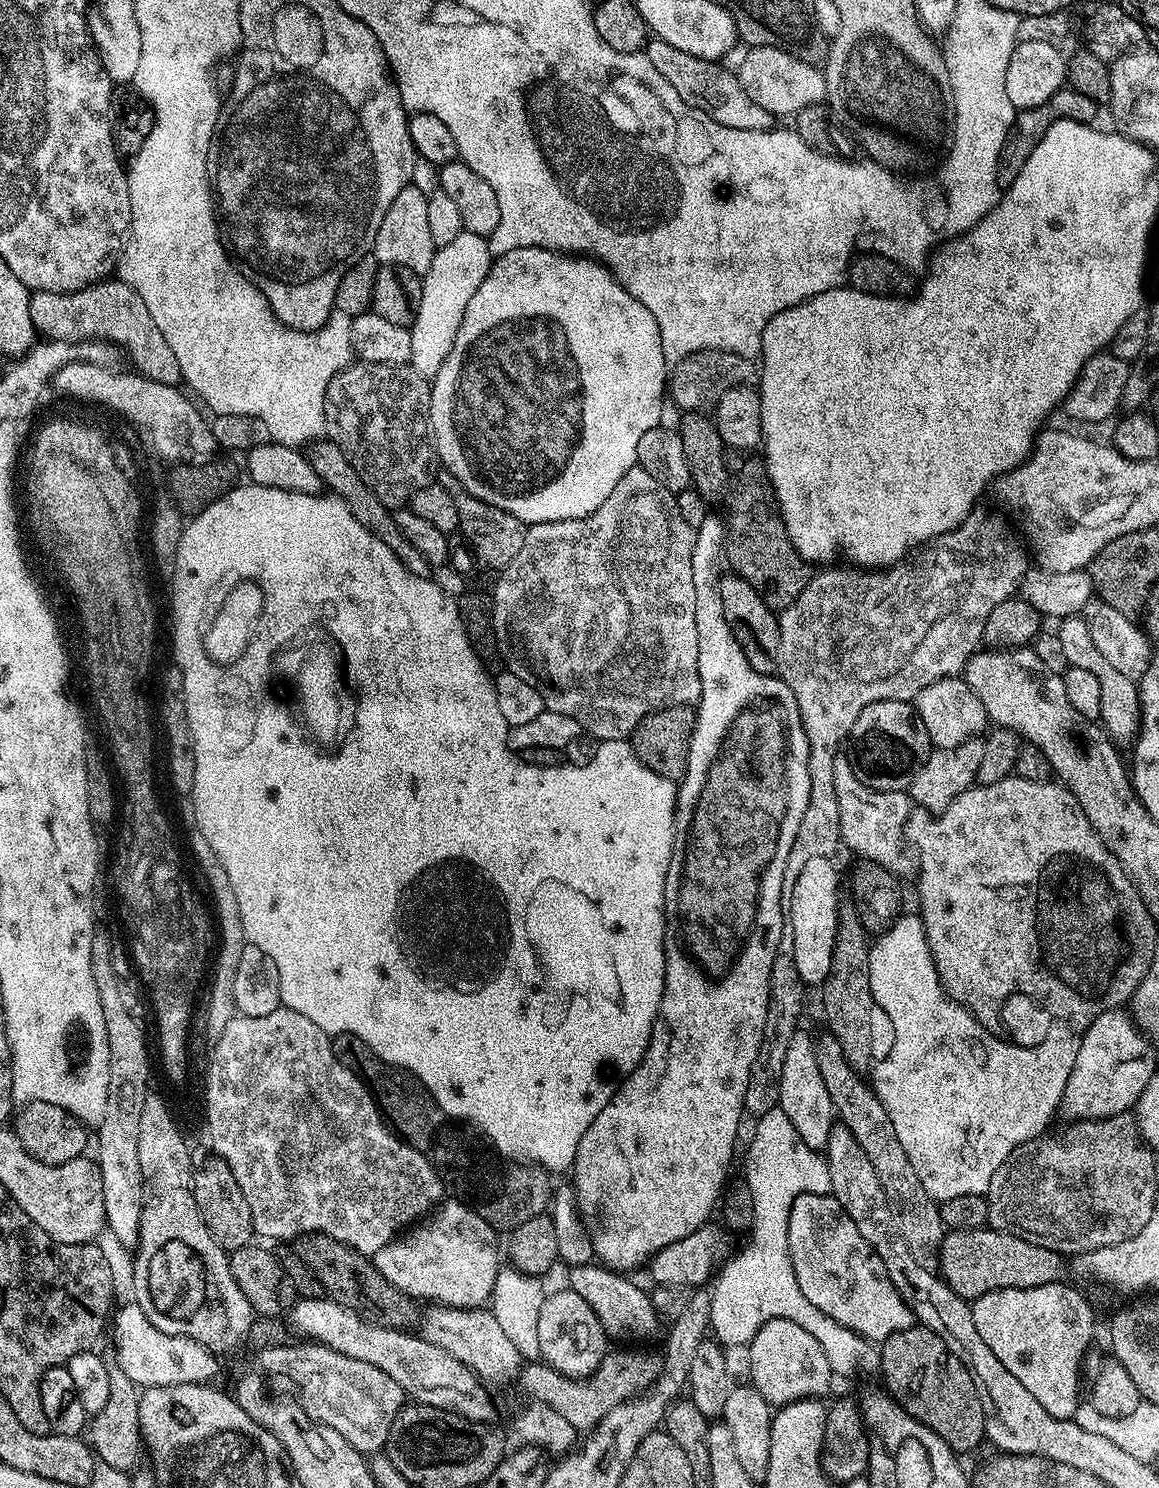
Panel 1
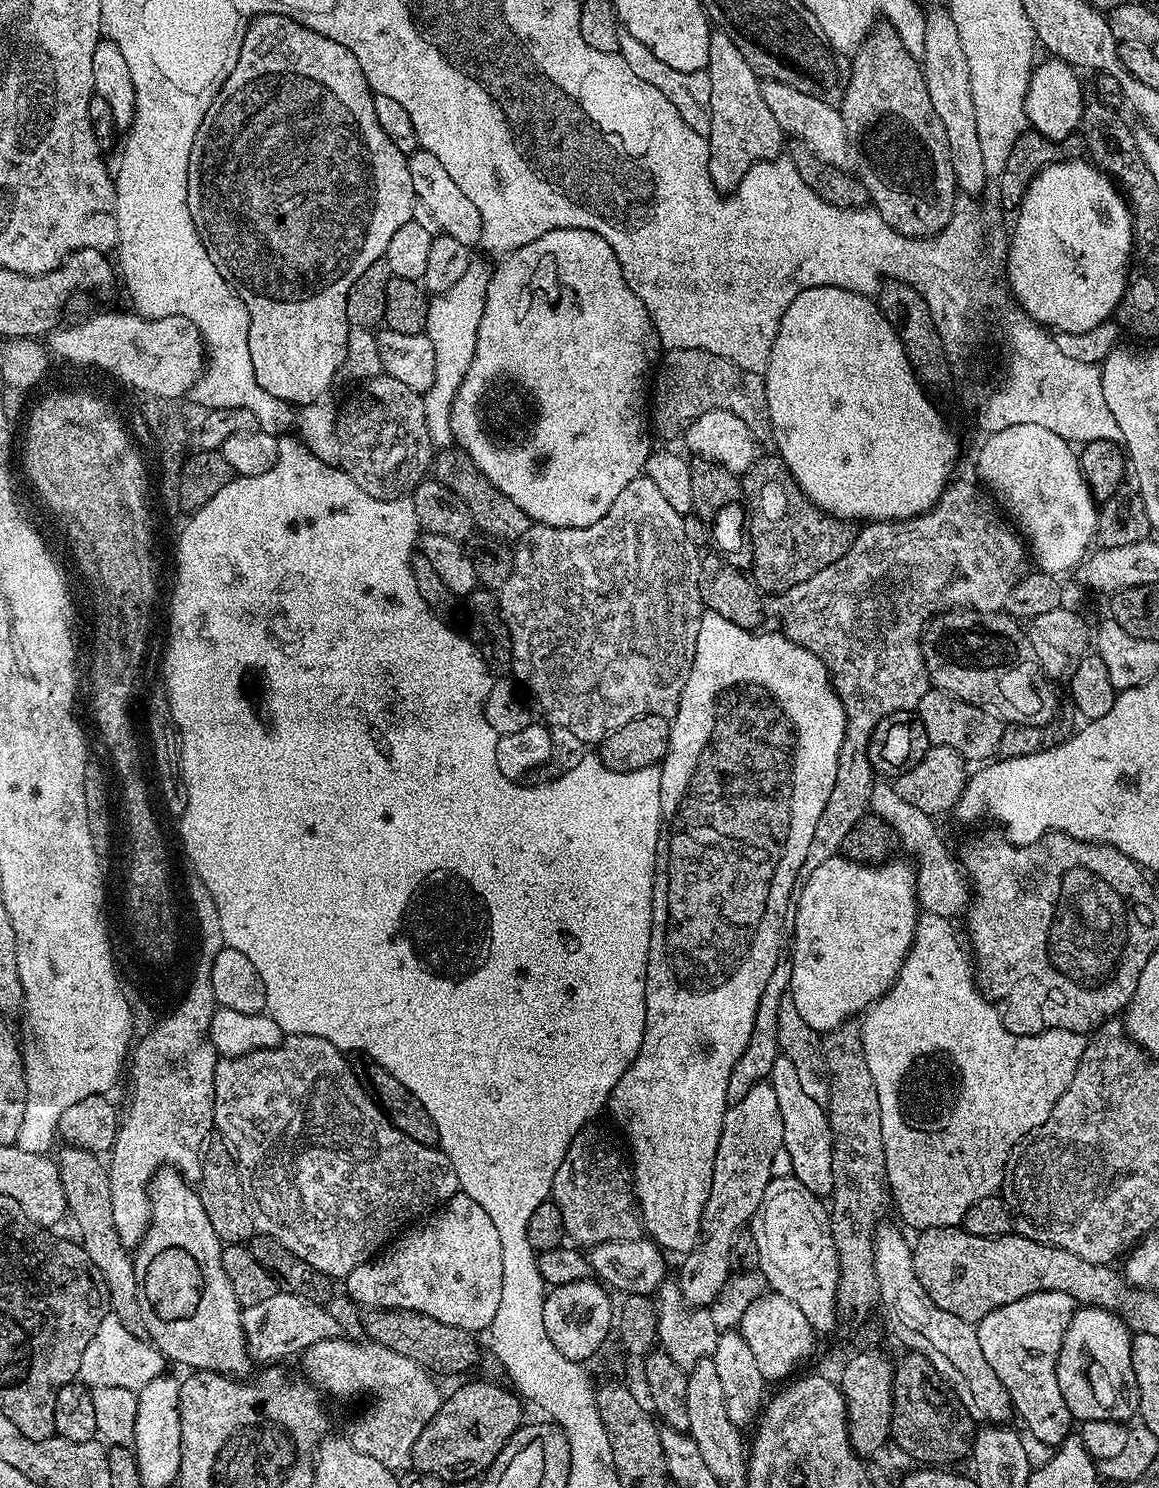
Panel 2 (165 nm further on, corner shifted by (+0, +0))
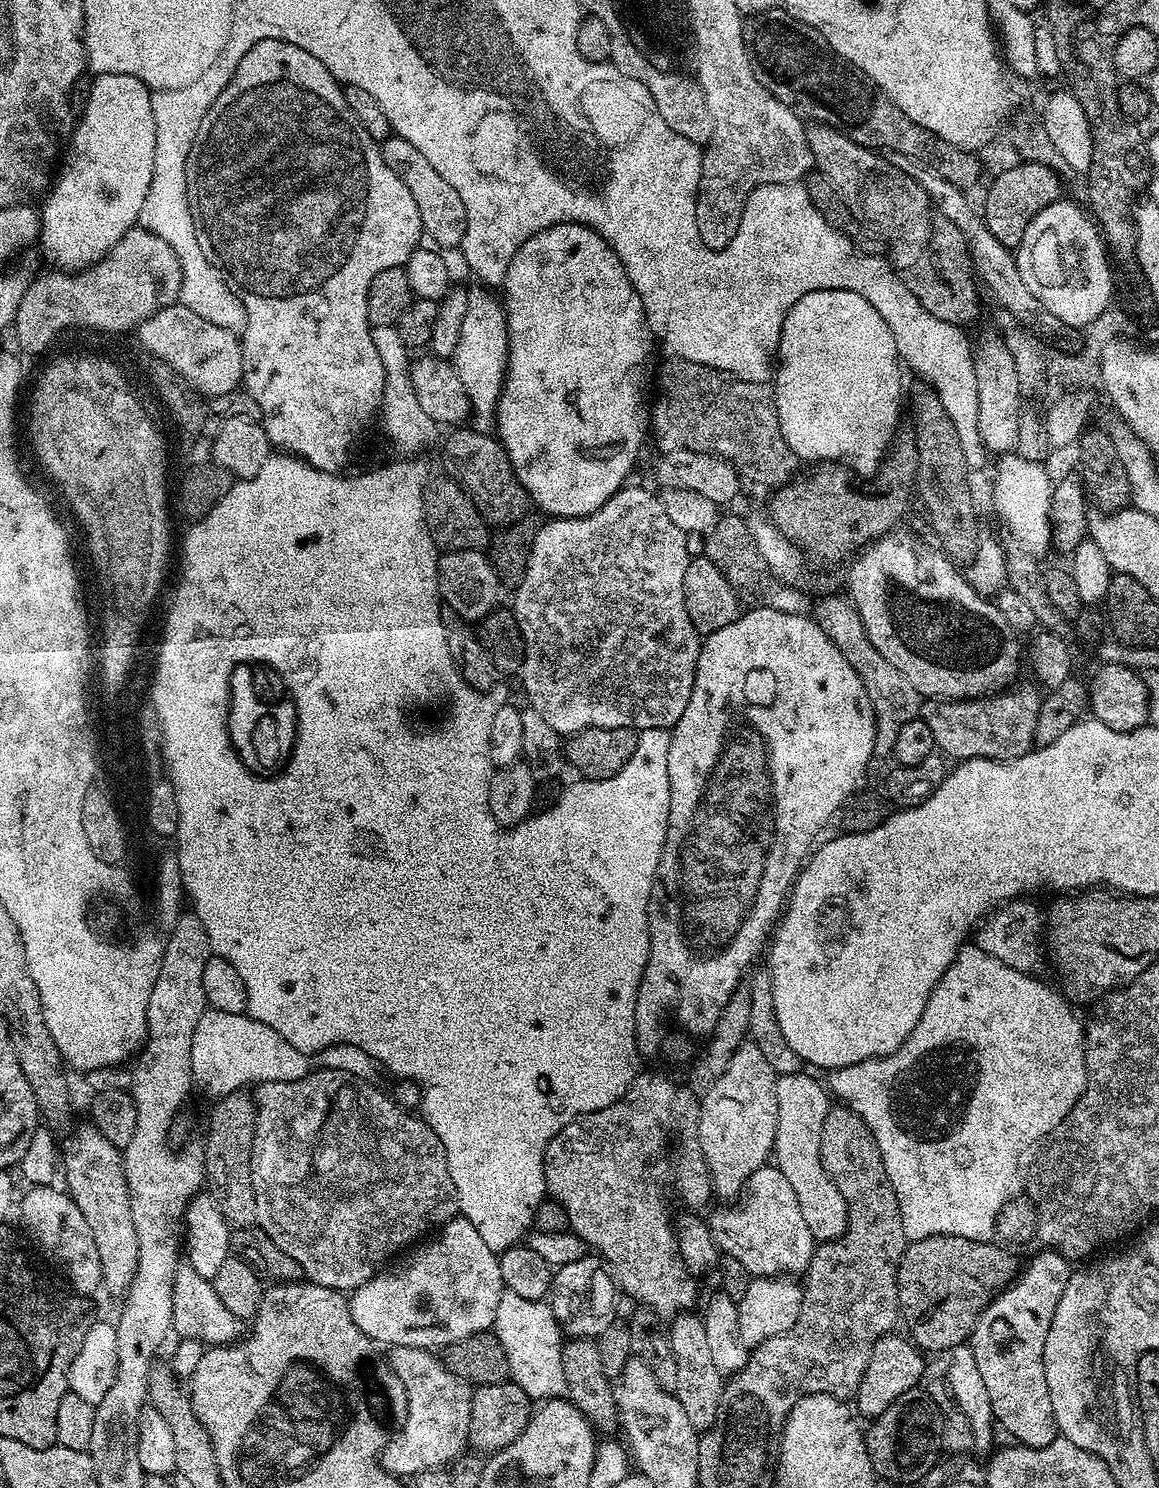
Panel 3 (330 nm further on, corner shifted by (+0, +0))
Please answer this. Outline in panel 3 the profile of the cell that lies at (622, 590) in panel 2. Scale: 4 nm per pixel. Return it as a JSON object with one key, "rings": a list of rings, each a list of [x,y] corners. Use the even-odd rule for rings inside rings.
{"rings":[[[625,486],[613,494],[601,508],[594,510],[594,514],[575,516],[569,520],[552,518],[547,522],[549,524],[541,523],[536,529],[534,542],[530,546],[530,558],[526,562],[526,574],[514,589],[513,596],[516,597],[510,603],[510,611],[516,616],[518,630],[524,640],[524,660],[520,663],[518,679],[524,683],[525,694],[532,699],[529,700],[530,706],[564,736],[575,736],[587,728],[675,728],[696,685],[694,674],[702,643],[701,633],[690,622],[684,605],[684,579],[690,559],[685,533],[670,522],[663,499],[657,493],[655,496],[644,488],[631,486]]]}

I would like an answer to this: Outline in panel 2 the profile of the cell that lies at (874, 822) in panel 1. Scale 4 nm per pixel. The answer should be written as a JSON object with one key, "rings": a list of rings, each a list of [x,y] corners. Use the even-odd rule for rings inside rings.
{"rings":[[[880,783],[872,789],[870,808],[875,815],[881,816],[888,823],[899,847],[901,844],[909,852],[907,855],[915,861],[916,900],[919,907],[923,911],[933,912],[939,916],[956,918],[956,915],[960,911],[961,915],[970,904],[970,884],[963,867],[953,853],[952,856],[948,853],[948,848],[944,845],[939,830],[936,829],[937,821],[922,810],[910,806],[910,802],[902,799],[902,794],[898,794],[891,783]]]}

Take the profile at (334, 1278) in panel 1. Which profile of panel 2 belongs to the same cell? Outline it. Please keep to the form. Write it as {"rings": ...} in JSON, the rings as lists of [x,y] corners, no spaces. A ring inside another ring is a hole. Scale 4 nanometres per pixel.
{"rings":[[[368,1310],[363,1314],[364,1332],[368,1335],[365,1337],[371,1343],[381,1344],[410,1358],[437,1377],[468,1372],[480,1356],[480,1348],[476,1345],[477,1337],[473,1333],[458,1326],[450,1326],[446,1322],[438,1322],[438,1318],[430,1318],[430,1314],[399,1310]]]}

